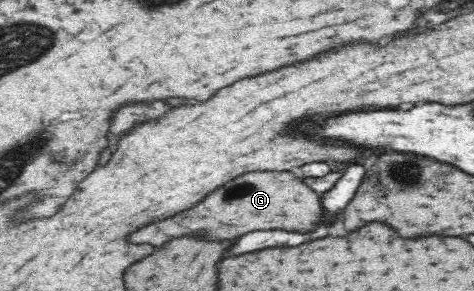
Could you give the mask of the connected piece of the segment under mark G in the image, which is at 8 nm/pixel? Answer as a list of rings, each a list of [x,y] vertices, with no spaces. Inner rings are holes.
[[[246,172],[230,184],[224,184],[216,192],[210,192],[206,200],[194,208],[180,212],[172,218],[148,224],[138,232],[132,232],[128,240],[132,244],[152,244],[162,246],[172,238],[184,234],[200,234],[206,240],[226,240],[238,238],[254,230],[294,230],[310,232],[316,222],[322,220],[322,204],[314,190],[300,182],[292,172]],[[230,186],[230,196],[228,196]],[[230,220],[230,226],[228,226]]]

